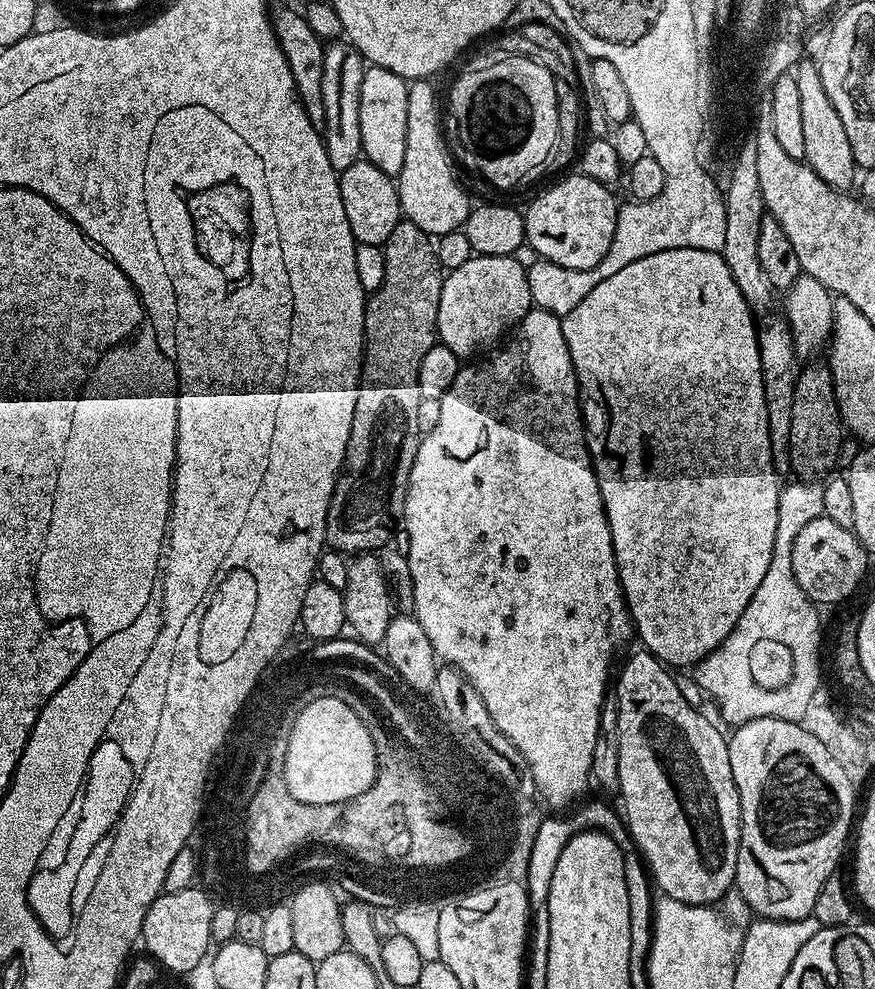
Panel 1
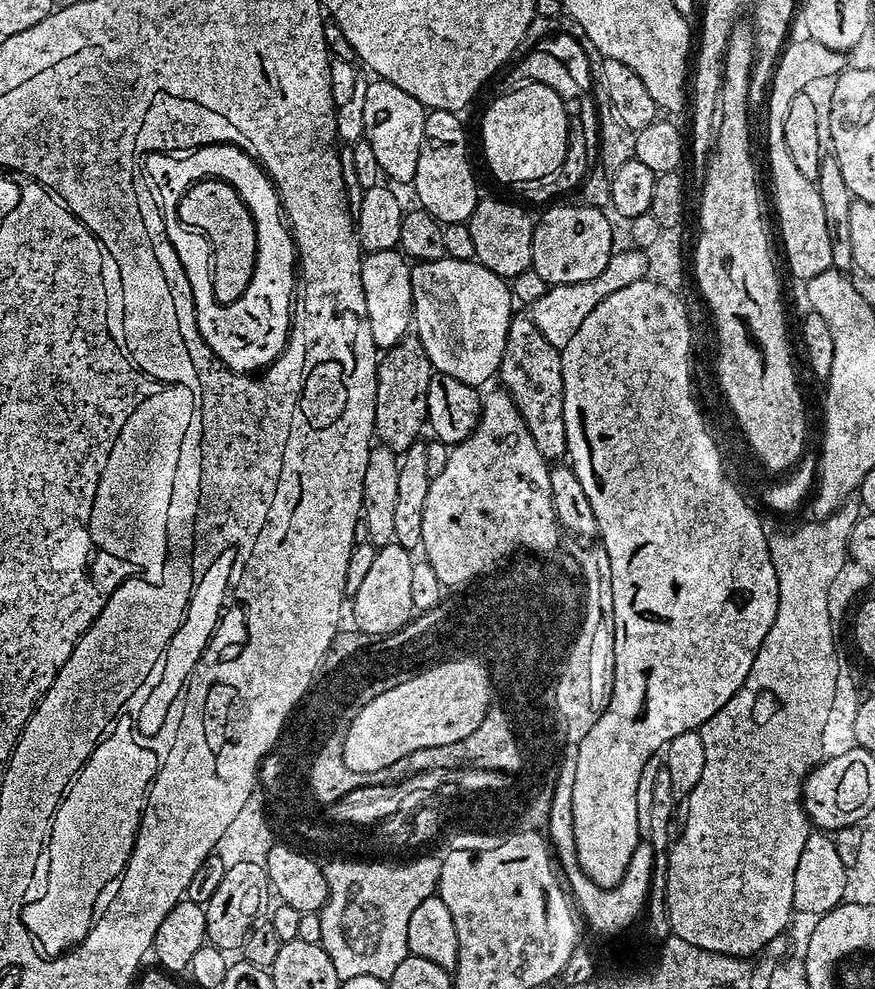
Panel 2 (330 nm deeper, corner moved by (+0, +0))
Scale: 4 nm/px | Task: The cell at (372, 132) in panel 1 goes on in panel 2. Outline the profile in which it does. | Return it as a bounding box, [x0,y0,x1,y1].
[363,78,426,185]

